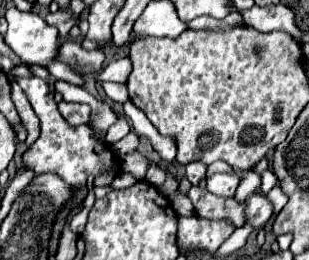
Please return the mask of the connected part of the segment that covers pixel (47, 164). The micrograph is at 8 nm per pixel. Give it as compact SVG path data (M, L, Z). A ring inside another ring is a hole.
M33 75L33 77L25 77L25 79L17 79L17 83L23 89L23 93L27 95L27 99L29 99L35 115L41 121L41 135L39 135L39 139L23 155L25 167L33 169L35 175L55 173L65 183L75 185L77 189L86 186L89 176L96 177L99 173L115 167L115 155L113 155L113 151L109 151L105 145L101 145L97 139L91 137L89 125L71 127L61 117L61 113L57 111L57 103L53 101L55 89L51 89L45 79L39 79L39 77Z

